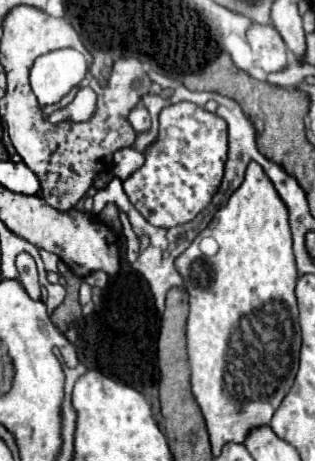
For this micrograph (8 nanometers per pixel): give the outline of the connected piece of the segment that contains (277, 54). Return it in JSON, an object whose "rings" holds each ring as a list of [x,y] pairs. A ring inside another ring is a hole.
{"rings":[[[251,24],[247,30],[247,42],[255,52],[255,66],[265,72],[277,72],[287,66],[287,52],[281,34],[273,24]]]}

